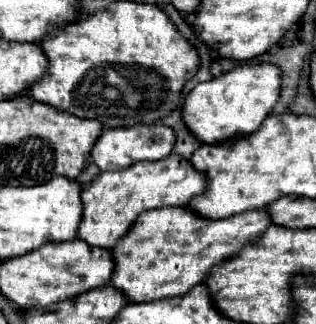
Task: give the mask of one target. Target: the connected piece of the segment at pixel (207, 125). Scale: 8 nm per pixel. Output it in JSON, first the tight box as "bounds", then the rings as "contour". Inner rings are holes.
{"bounds":[182,64,282,144],"contour":[[[242,64],[234,70],[198,84],[184,100],[182,118],[188,130],[204,144],[218,144],[234,136],[246,136],[256,132],[282,92],[282,70],[274,64]]]}

